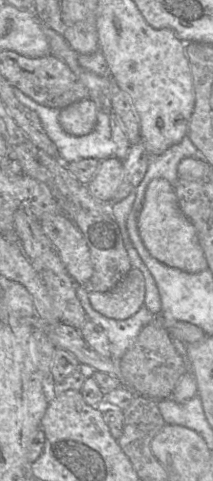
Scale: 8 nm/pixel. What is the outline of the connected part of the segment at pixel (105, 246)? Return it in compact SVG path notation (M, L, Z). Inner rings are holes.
M49 186L51 192L59 202L63 211L79 228L90 250L93 266L93 274L88 280L87 286L91 291L107 292L112 290L131 270L133 263L128 253L127 243L130 243L126 231L126 221L133 210L136 193L132 192L113 212L88 211L62 195L54 187Z

